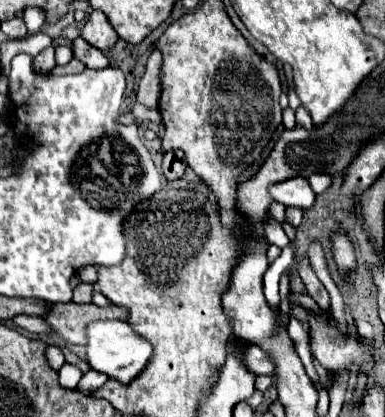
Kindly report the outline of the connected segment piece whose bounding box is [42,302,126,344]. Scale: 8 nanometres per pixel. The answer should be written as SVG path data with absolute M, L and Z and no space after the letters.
M52 304L42 316L56 336L70 344L86 344L84 328L94 320L126 320L126 310L120 306L98 308L96 304Z

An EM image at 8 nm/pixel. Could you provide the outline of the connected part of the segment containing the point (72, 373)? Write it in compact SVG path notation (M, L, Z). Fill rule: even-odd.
M64 364L58 374L60 374L60 384L64 388L76 388L80 378L82 378L82 370L78 366L74 366L74 364Z

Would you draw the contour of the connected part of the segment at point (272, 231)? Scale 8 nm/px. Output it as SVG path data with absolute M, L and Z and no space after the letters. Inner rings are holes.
M272 216L264 222L264 236L266 236L266 240L268 240L270 244L276 244L278 248L290 246L290 240L288 240L288 236L284 234L282 224L280 224L278 220L274 220Z

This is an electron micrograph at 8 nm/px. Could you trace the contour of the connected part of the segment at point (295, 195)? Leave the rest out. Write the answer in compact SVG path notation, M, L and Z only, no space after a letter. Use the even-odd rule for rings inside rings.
M290 178L286 182L278 182L270 186L270 196L284 206L298 206L302 210L314 204L316 194L312 192L306 178Z

